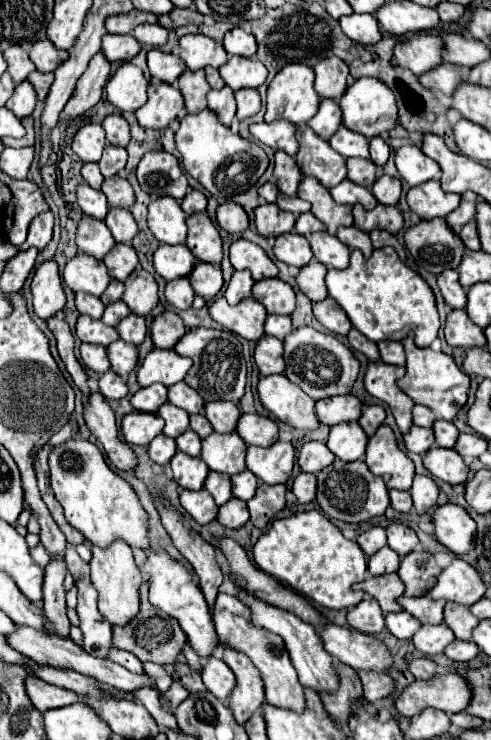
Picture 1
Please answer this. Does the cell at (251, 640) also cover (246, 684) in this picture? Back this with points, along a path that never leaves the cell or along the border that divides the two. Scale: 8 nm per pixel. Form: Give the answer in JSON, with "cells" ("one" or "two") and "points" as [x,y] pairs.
{"cells":"two","points":[[226,647],[232,648],[233,650],[243,653],[253,663],[253,666],[256,666],[259,669],[261,680],[263,681],[266,703]]}

